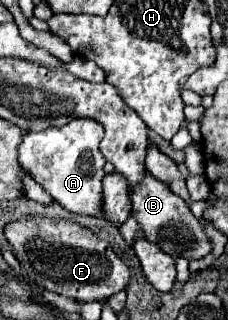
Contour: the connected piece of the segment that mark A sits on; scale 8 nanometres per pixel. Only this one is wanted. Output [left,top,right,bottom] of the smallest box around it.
[17,119,107,215]

